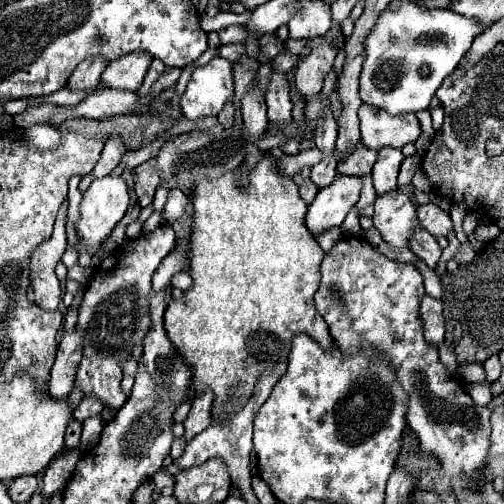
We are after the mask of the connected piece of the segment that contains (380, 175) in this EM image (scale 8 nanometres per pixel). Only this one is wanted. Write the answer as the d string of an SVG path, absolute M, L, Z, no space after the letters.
M395 147L379 149L379 159L371 173L377 193L387 193L391 189L397 189L397 175L399 175L401 163L403 163L401 149L395 149Z

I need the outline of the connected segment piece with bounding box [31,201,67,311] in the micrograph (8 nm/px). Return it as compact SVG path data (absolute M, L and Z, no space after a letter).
M67 201L63 207L59 207L51 239L41 243L31 255L31 285L35 289L35 303L49 311L57 309L63 293L55 268L67 249L65 219Z

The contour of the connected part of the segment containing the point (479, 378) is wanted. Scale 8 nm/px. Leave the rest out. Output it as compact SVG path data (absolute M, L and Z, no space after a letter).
M465 363L458 366L458 374L470 383L482 383L486 380L483 366L479 364Z

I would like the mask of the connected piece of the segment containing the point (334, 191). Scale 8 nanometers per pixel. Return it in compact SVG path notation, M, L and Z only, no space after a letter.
M349 175L335 177L329 187L319 189L305 217L305 225L313 237L319 237L333 227L341 227L349 209L359 201L359 191L361 179Z

